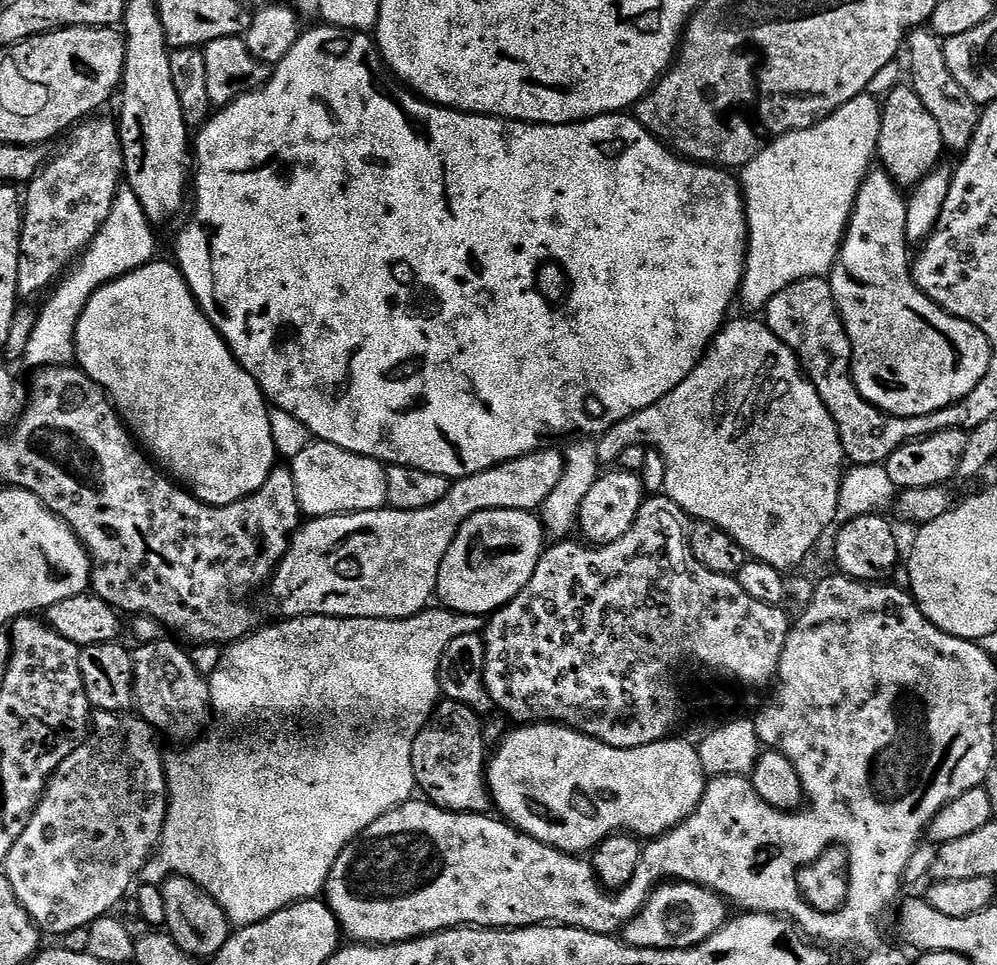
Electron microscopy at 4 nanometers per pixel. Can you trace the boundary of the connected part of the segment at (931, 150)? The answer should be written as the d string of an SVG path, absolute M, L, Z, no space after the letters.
M911 86L896 88L888 97L883 97L880 113L880 133L876 139L876 156L882 163L883 171L888 177L899 184L901 189L915 188L930 170L941 163L946 149L942 142L942 130L938 130L938 122L934 122L934 114L922 106L922 98Z

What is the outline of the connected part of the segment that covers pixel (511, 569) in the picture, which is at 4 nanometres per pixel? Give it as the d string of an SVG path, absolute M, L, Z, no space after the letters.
M495 508L474 514L460 527L450 550L446 550L446 558L442 558L442 566L436 579L439 603L451 611L467 616L487 617L509 604L524 589L526 582L530 582L545 547L544 525L535 511Z

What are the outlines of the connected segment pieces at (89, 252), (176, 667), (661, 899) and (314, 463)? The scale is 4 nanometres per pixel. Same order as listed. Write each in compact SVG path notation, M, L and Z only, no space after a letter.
M121 186L114 194L114 206L110 206L106 222L100 227L92 243L84 249L78 263L71 269L73 278L108 284L136 268L151 264L157 255L156 236L152 233L152 228L153 221L148 219L142 202L138 202L138 194L134 194L130 187Z
M161 638L140 644L132 652L133 703L141 719L162 736L186 744L195 741L209 727L212 702L207 677L194 666L189 653L176 644Z
M685 880L661 882L652 889L636 917L624 925L622 939L639 948L689 948L710 938L729 919L729 905L719 892Z
M316 440L297 456L291 457L290 467L298 506L305 517L341 516L347 512L369 512L387 505L386 468L379 460L342 450L338 446Z

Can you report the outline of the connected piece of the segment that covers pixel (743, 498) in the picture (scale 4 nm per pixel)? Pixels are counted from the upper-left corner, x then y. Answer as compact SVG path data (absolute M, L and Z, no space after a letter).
M729 319L725 323L724 327L716 333L712 343L709 344L707 352L700 360L700 365L678 387L670 390L670 394L666 394L666 398L662 398L654 406L610 426L610 430L606 430L603 436L595 441L597 458L601 465L612 466L619 461L622 450L627 448L647 446L649 449L660 452L668 471L666 495L669 500L679 506L681 513L688 515L689 512L693 521L705 520L726 530L726 534L733 536L738 542L738 546L742 546L748 551L751 559L761 560L775 568L787 570L787 568L798 567L808 555L809 557L813 555L822 530L837 519L840 477L846 468L846 457L834 418L830 418L822 398L818 398L818 390L814 390L814 386L805 376L803 368L800 367L800 359L770 331L763 319L744 319L748 320Z

